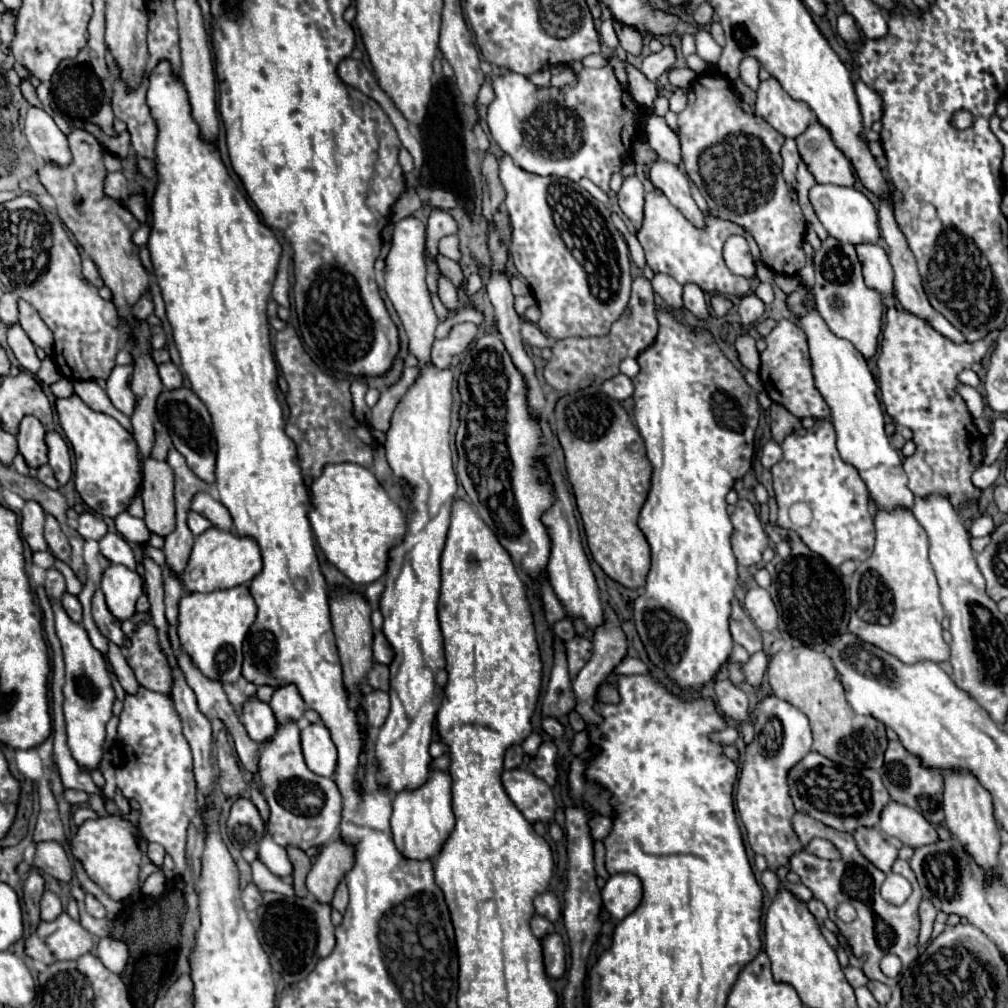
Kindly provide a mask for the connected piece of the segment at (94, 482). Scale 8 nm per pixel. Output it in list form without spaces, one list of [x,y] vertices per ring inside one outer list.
[[[77,394],[57,398],[55,410],[67,442],[75,454],[75,486],[83,502],[97,514],[115,518],[125,512],[141,484],[137,444],[133,436],[109,414],[91,410]]]

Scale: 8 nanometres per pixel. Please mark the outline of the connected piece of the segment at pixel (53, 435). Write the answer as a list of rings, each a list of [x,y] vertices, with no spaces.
[[[53,430],[47,432],[45,436],[47,446],[49,446],[49,466],[53,468],[53,474],[61,486],[65,486],[71,476],[73,476],[73,466],[71,466],[71,456],[67,442]]]

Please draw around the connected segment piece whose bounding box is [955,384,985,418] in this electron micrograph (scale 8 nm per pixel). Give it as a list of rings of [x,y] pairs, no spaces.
[[[961,384],[961,386],[957,386],[955,388],[955,392],[965,400],[965,404],[967,404],[967,410],[971,412],[971,416],[983,416],[983,408],[985,408],[985,402],[983,402],[983,398],[981,398],[981,394],[975,390],[975,388],[971,388],[971,386],[965,386],[965,384]]]

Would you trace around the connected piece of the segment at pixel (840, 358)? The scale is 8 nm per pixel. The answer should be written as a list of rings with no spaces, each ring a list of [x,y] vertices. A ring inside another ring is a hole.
[[[801,286],[801,290],[793,292],[787,302],[791,310],[799,316],[799,324],[807,334],[811,360],[813,360],[813,376],[817,390],[823,394],[831,408],[831,420],[837,430],[837,450],[841,458],[853,464],[861,478],[865,480],[871,498],[877,508],[893,510],[897,506],[911,508],[913,492],[907,488],[907,476],[899,458],[899,452],[889,444],[889,438],[883,430],[883,410],[877,400],[877,384],[869,372],[865,358],[843,338],[837,338],[825,324],[825,320],[817,314],[817,310],[809,310],[803,306],[803,300],[811,298],[811,292]]]

